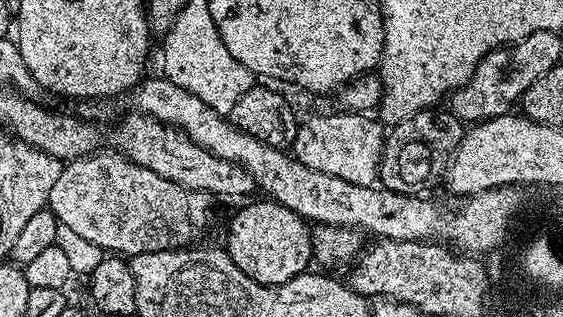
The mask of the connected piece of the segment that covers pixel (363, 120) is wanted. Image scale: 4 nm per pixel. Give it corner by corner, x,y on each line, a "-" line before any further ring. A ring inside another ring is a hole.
336,113
321,114
318,118
307,119
306,122
304,119
298,125
297,135
291,147
293,157
299,160
299,164
307,164
307,168
315,168
315,172
327,172
327,176
339,176
339,180
347,180
351,184
374,185
379,178
381,152
385,148
387,137
386,131
381,131
382,123
368,113

